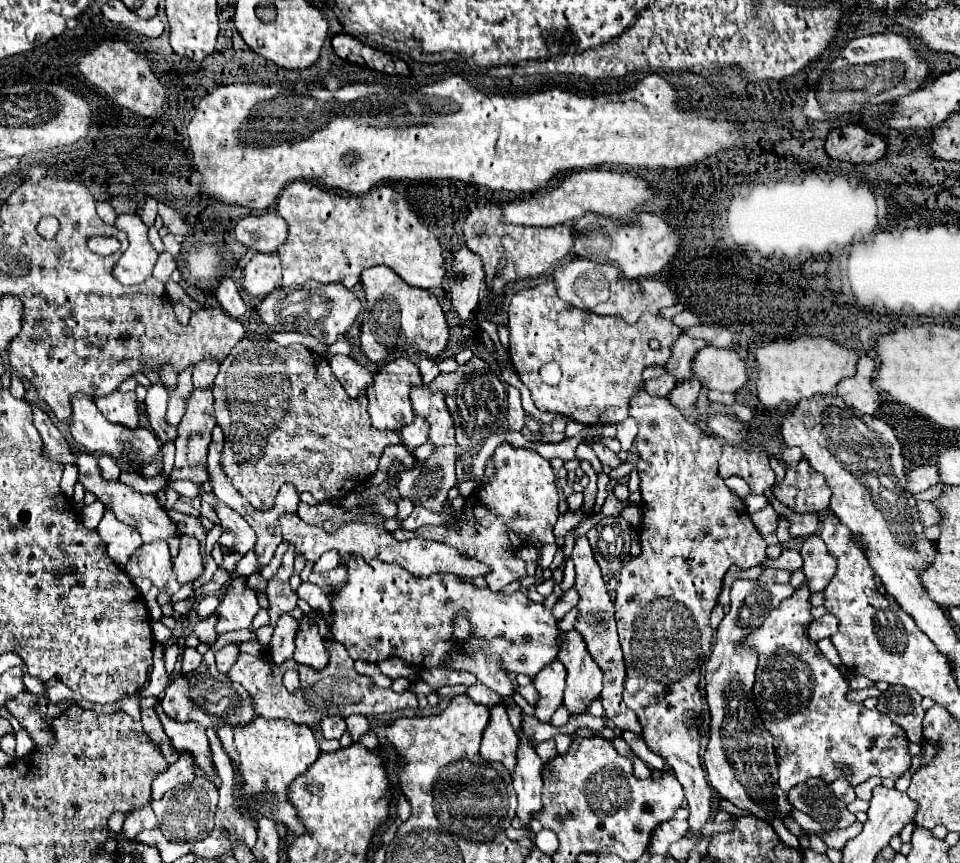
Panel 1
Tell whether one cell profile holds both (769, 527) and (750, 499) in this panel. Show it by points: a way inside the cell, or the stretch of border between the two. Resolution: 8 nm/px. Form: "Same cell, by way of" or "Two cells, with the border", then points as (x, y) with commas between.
Two cells, with the border (751, 516), (753, 515), (753, 513), (757, 513), (759, 509), (763, 509), (763, 507), (765, 507), (765, 505), (767, 505), (768, 503)

